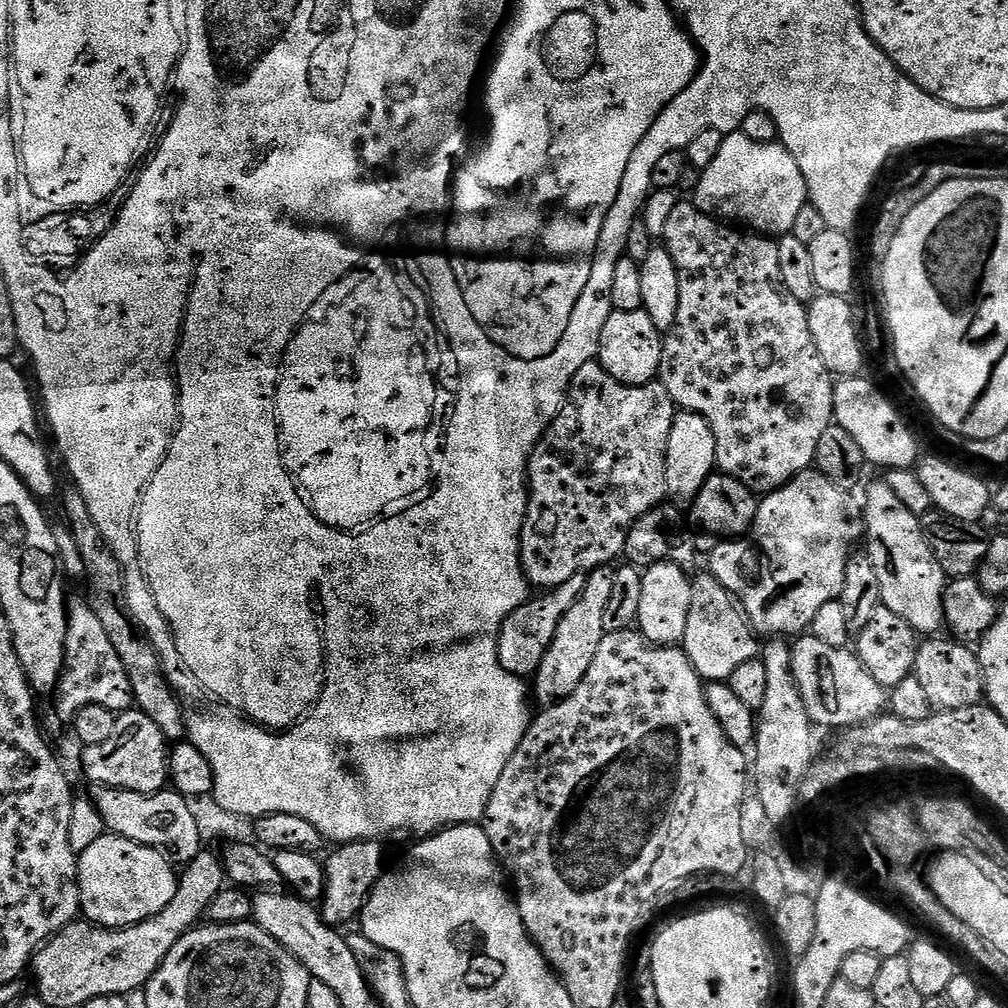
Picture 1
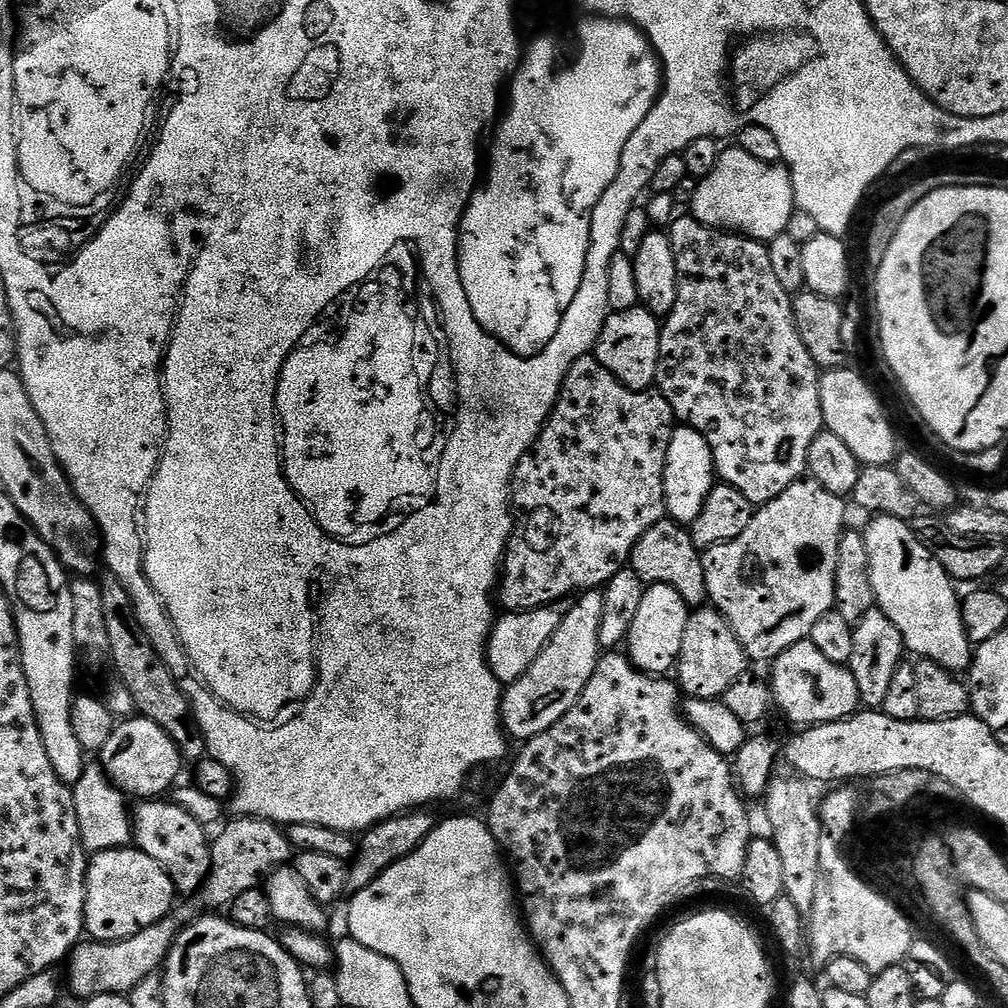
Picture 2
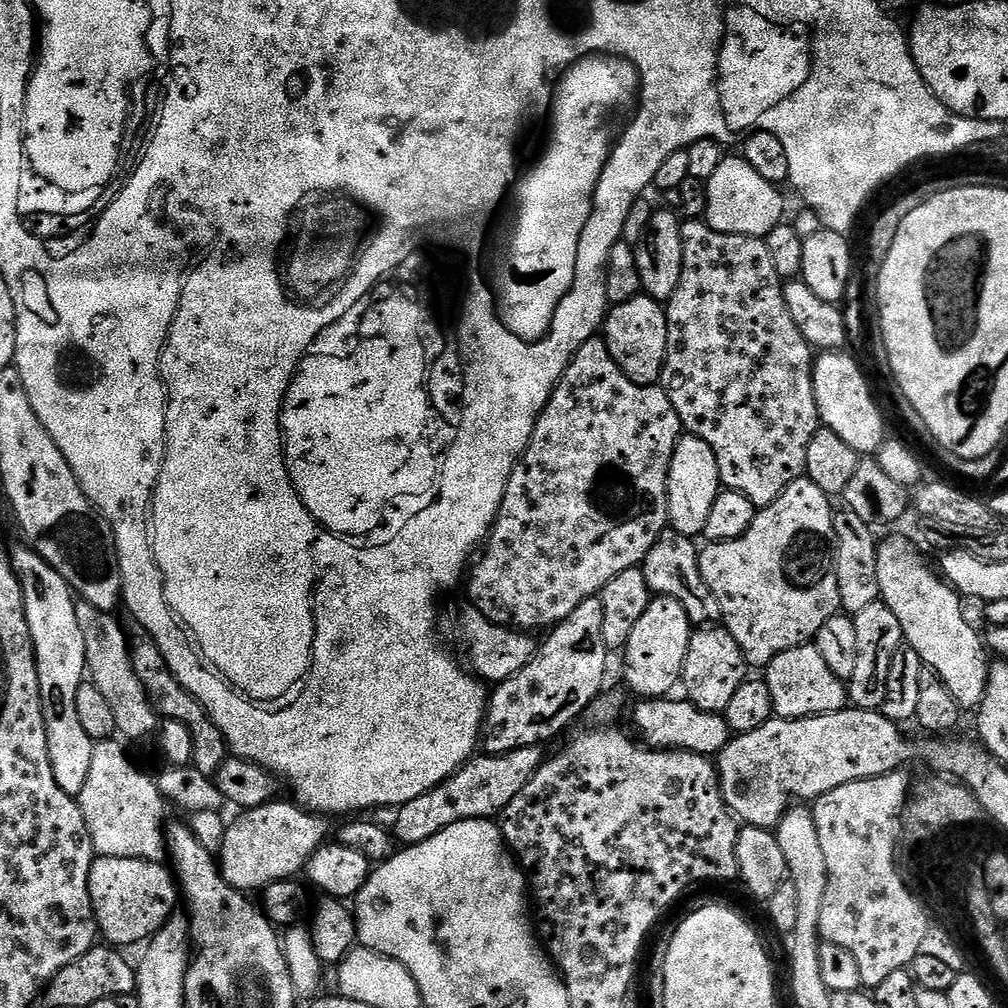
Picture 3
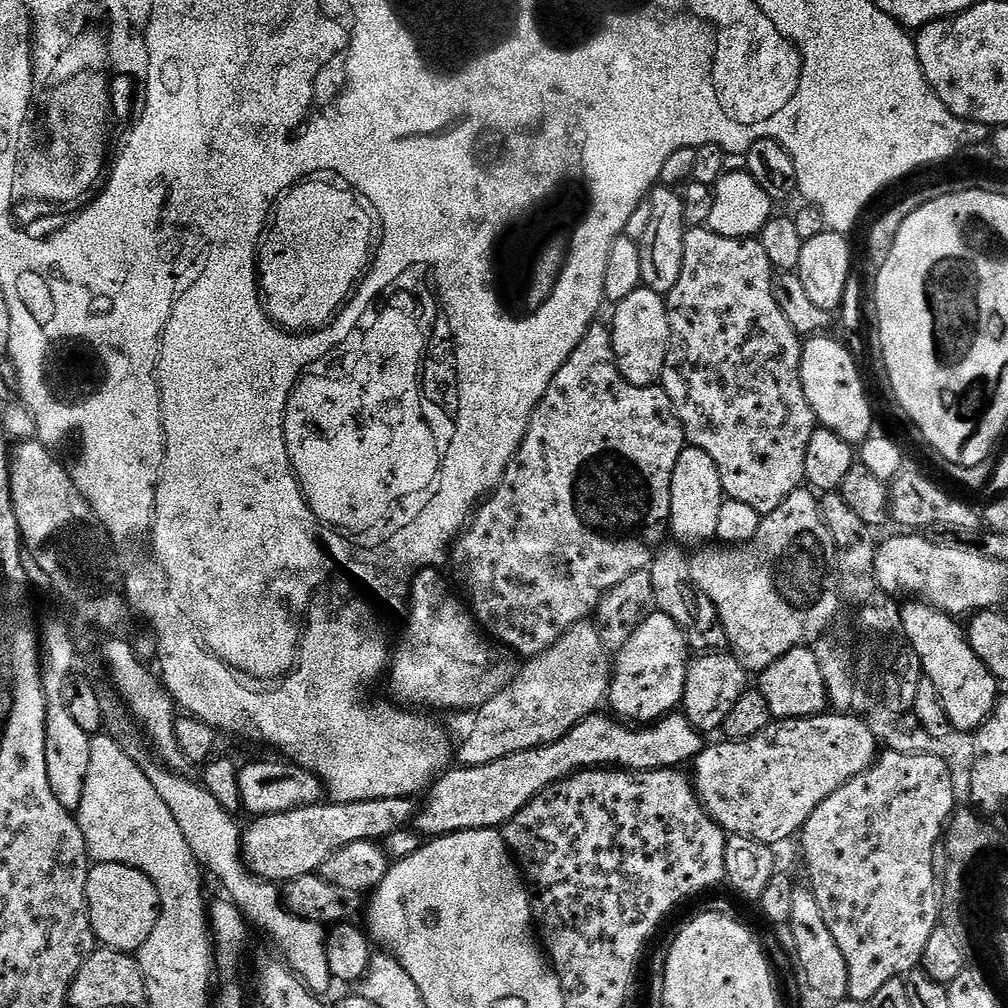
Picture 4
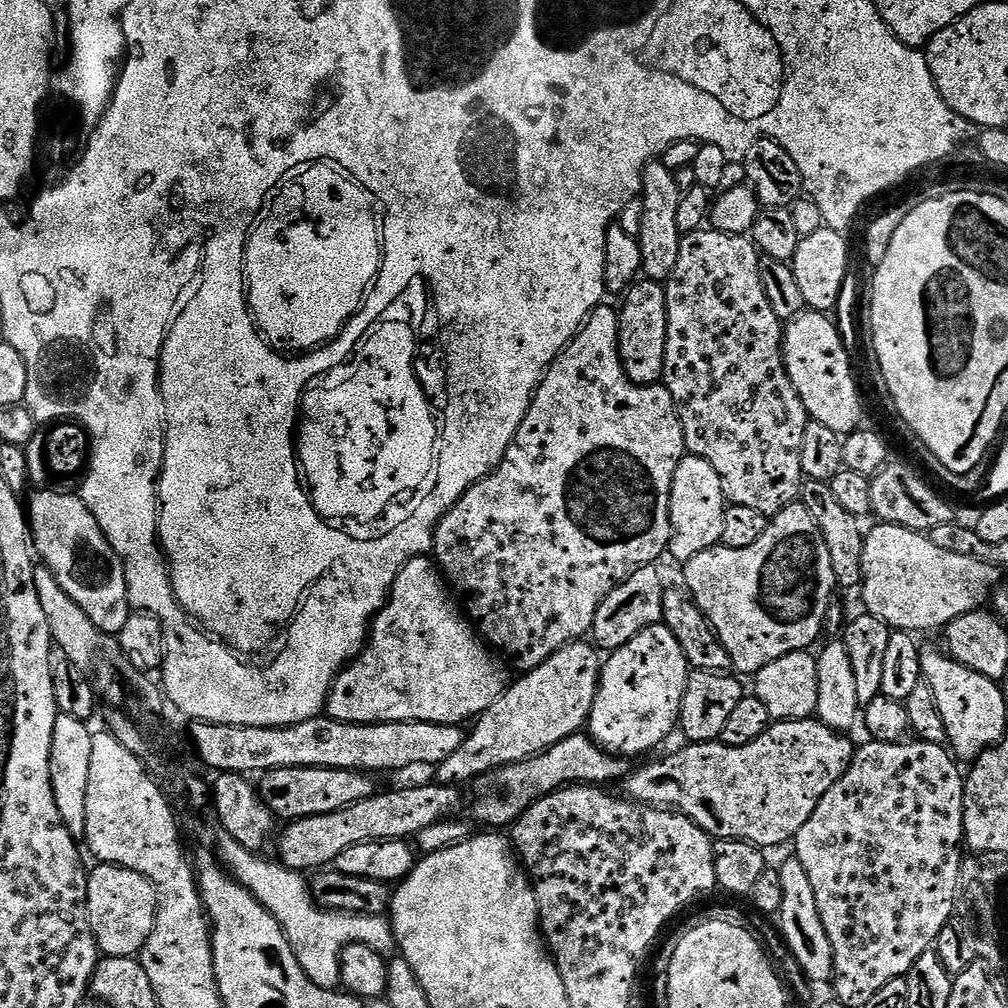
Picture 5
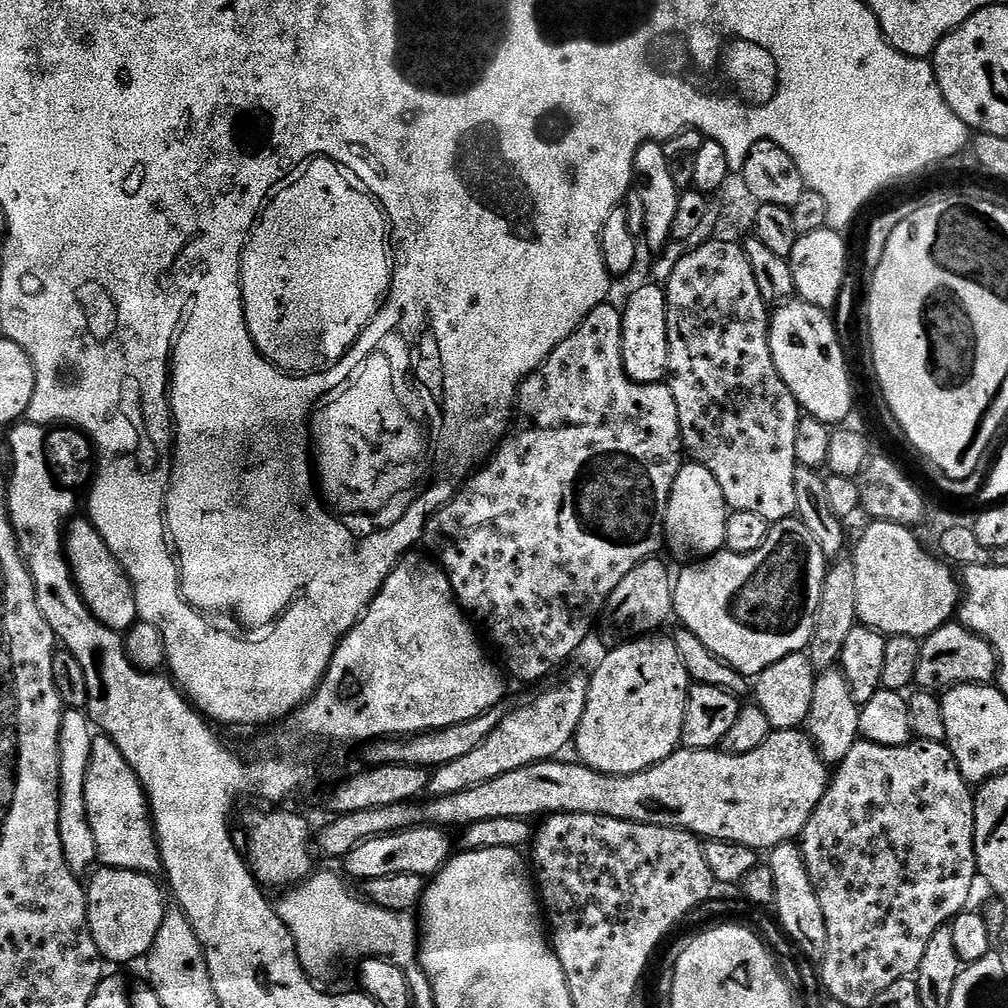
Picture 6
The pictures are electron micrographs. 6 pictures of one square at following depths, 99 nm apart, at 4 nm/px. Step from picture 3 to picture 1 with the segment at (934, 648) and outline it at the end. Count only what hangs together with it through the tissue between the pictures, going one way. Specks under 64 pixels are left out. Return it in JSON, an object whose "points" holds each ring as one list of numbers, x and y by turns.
{"points":[[880,482,870,485,864,504,862,500,862,528,866,540,868,536,868,557,870,562,874,562,874,571,878,574,881,605,894,610,898,618,910,622,918,634,939,633,936,631,945,627,946,577,926,542,921,517,910,514,888,483]]}

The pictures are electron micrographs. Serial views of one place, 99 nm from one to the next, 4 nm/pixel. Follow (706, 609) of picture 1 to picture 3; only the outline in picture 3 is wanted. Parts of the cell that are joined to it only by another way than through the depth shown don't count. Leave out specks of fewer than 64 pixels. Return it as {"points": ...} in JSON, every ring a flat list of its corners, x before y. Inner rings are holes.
{"points":[[704,626,693,631,682,677,683,695,691,704,702,712,722,714,726,710,730,697,738,691,738,686,746,678,744,655,740,652,738,642,723,626],[717,627,717,628,716,628]]}

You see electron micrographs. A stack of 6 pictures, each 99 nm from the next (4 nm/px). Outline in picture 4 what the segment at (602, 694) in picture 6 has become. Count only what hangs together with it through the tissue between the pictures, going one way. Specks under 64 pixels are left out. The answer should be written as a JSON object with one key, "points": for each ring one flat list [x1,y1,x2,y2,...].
{"points":[[653,611,634,630,634,638,614,660,614,671,610,676,607,703,621,721,636,726,652,724,681,707,686,686,686,670,690,659,688,640,682,634,678,622,665,612]]}

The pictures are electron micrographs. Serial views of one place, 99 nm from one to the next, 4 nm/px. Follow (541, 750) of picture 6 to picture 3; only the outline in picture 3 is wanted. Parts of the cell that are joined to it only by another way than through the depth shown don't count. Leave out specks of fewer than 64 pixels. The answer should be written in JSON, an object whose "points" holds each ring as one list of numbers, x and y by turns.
{"points":[[591,596,586,602,582,602,582,606,578,606,578,610,574,610,574,614,570,614,570,618,566,618,561,624,555,625,545,636,548,637,545,638,544,645,541,643,539,647,537,647,536,655,533,656,531,662,529,662,525,668,518,670,518,674,514,674,508,680,503,680,501,684,497,684,491,689,488,697,488,707,486,709,486,731,482,736,483,751,489,756,500,756,504,752,518,750,519,748,534,748,547,745,547,740,554,739,559,732,565,731,564,733,567,733,569,729,573,727,571,724,574,723,575,720,577,723,577,721,583,717,584,711,591,706,592,701,601,695,603,688,600,687,604,684,604,667,607,666,610,656,602,642,602,602,600,601,600,597]]}

